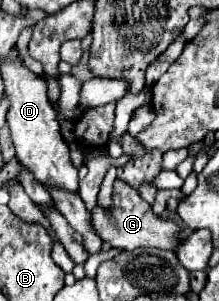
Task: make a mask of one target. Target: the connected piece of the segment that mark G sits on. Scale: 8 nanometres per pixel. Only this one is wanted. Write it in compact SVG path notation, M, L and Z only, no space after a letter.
M115 180L115 186L113 186L111 210L101 210L101 206L97 204L93 210L89 210L89 214L91 214L91 226L95 234L99 234L101 240L109 242L111 246L119 246L125 250L135 250L145 246L175 250L179 244L179 238L177 238L179 228L171 220L163 220L157 214L153 214L151 206L139 196L139 192L121 180Z

